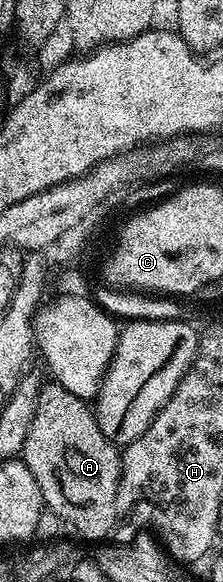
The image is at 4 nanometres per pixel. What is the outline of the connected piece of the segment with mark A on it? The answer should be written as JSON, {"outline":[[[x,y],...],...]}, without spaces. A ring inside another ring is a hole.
{"outline":[[[60,384],[49,385],[39,396],[21,457],[34,475],[49,511],[88,540],[104,538],[118,519],[116,500],[121,451],[98,430],[95,413],[87,401]]]}

